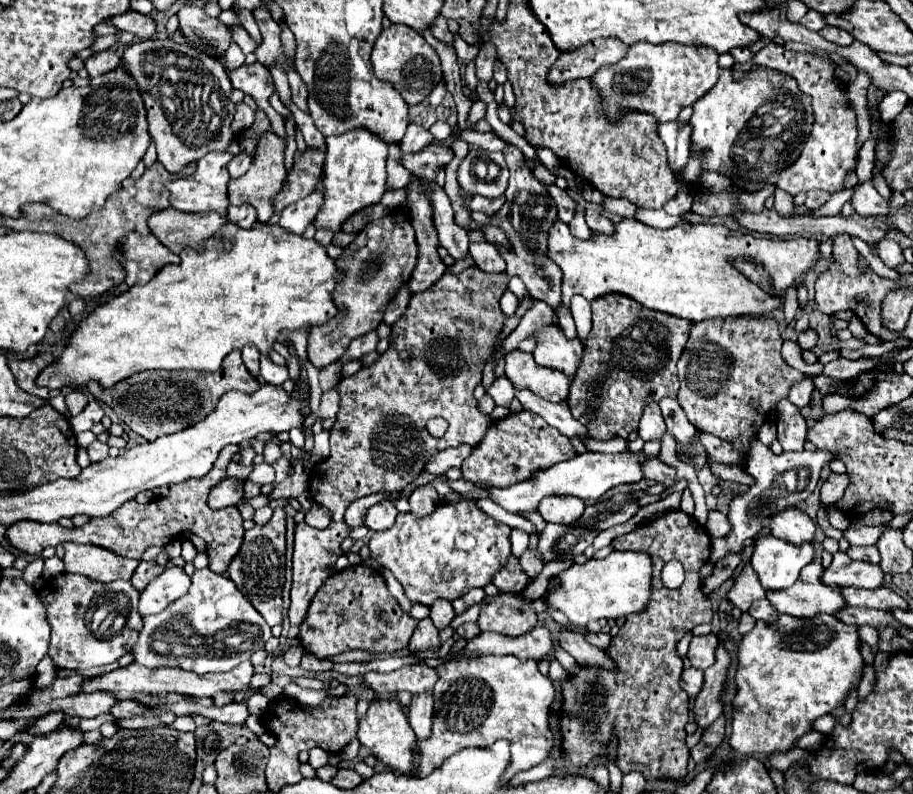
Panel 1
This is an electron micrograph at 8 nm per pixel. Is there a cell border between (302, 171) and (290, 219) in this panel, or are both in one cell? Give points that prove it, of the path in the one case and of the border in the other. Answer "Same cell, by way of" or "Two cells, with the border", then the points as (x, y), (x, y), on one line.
Two cells, with the border (281, 212), (289, 205), (314, 192), (315, 185), (318, 184), (322, 172)

